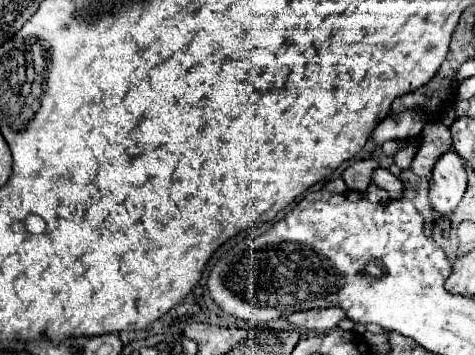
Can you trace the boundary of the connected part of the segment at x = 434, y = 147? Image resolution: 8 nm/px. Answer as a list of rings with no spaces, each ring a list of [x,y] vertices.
[[[429,121],[427,123],[427,133],[421,133],[421,147],[417,149],[417,155],[413,157],[411,171],[419,177],[427,177],[435,165],[435,161],[451,149],[451,131],[449,127],[441,125],[441,121]]]

